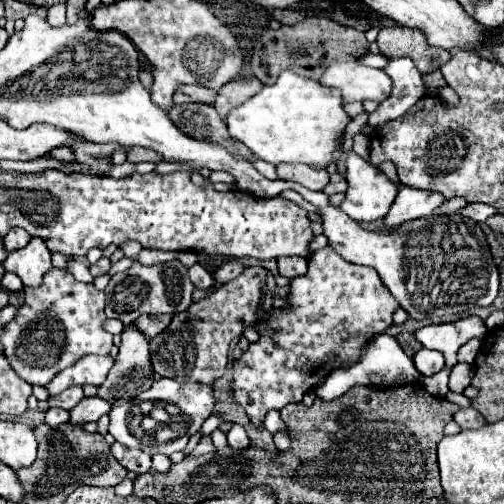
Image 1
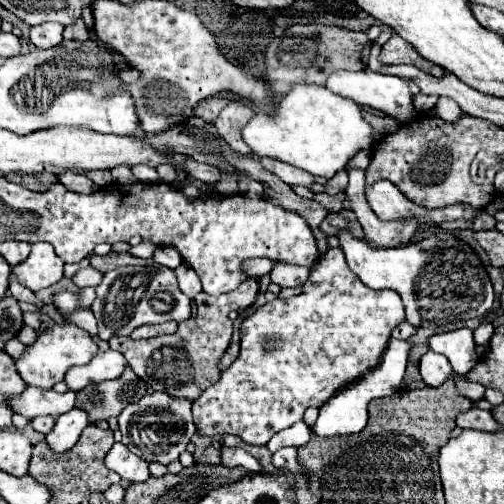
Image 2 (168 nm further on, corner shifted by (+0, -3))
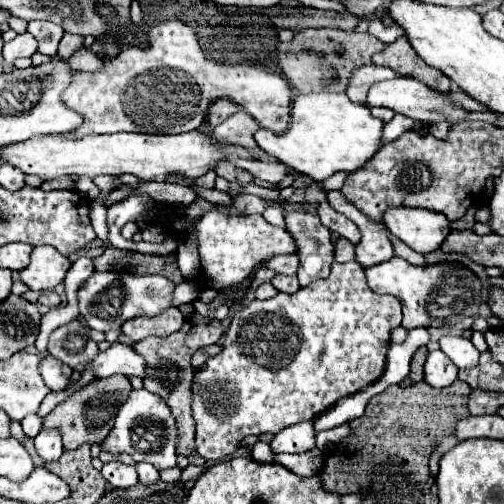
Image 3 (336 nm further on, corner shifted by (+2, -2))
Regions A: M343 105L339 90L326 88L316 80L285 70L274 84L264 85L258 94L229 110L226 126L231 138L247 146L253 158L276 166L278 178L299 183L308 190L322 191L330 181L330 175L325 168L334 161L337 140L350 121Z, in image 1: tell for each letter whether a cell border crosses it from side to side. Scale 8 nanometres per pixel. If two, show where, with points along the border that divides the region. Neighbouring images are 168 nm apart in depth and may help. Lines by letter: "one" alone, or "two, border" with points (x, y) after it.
A: two, border (276, 167), (283, 162), (302, 162), (324, 168)

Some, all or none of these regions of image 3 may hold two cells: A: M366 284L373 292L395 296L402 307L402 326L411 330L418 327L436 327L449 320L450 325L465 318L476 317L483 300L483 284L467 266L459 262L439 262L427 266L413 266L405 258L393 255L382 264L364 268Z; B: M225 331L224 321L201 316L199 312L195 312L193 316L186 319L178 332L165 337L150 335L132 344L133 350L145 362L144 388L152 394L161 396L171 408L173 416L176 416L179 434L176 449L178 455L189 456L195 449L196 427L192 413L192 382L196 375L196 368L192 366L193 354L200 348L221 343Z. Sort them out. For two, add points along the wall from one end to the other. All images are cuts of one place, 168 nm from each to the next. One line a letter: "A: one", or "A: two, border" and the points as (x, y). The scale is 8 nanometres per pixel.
A: one
B: one

